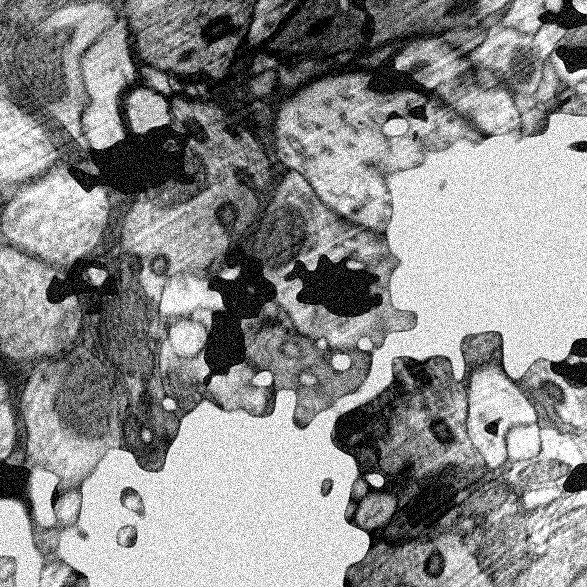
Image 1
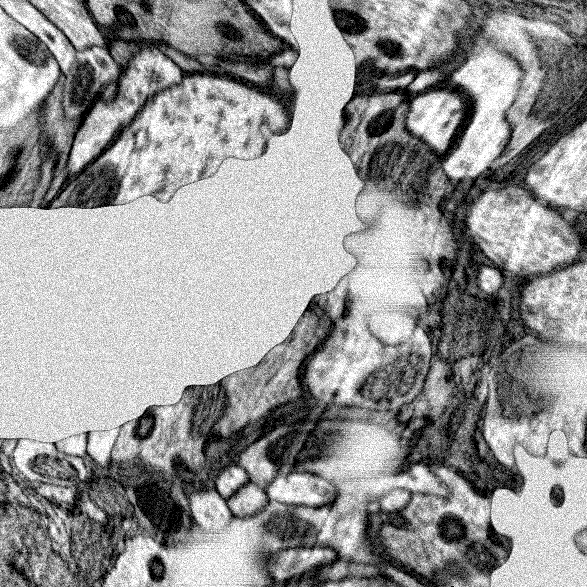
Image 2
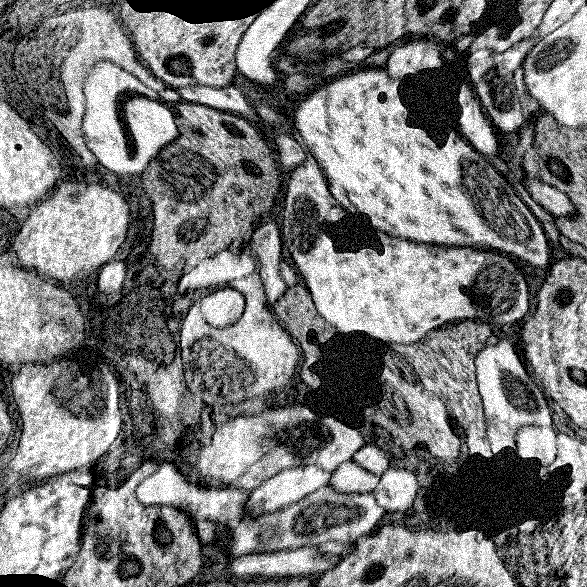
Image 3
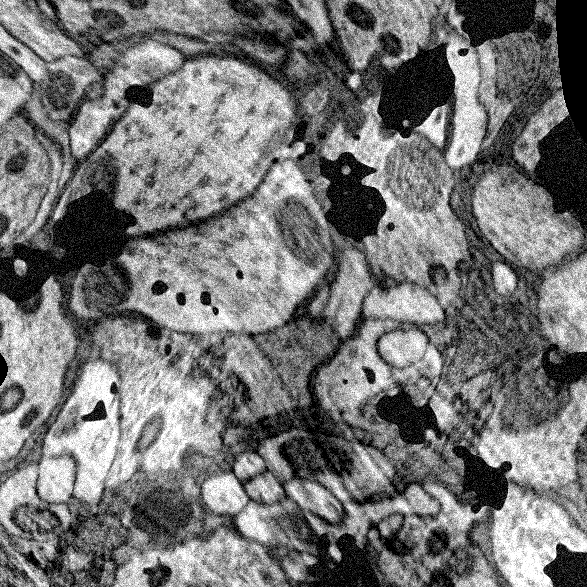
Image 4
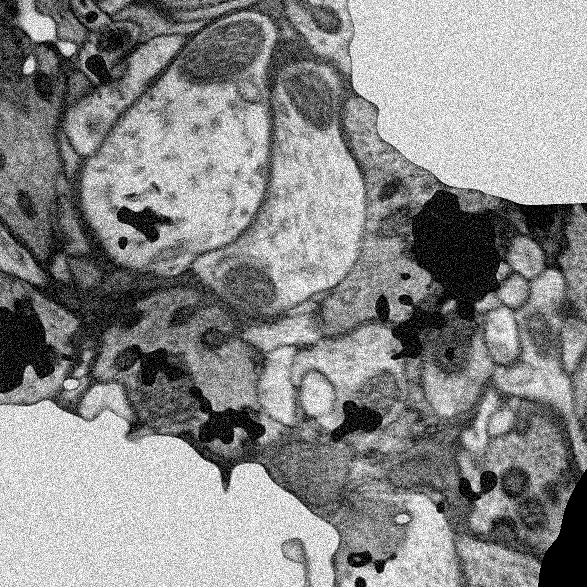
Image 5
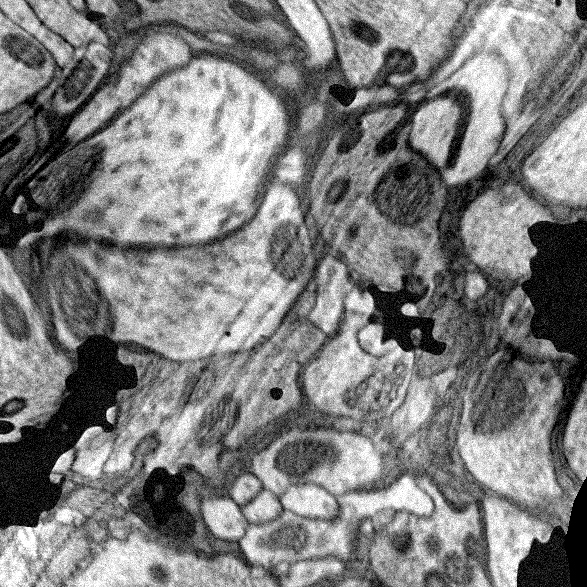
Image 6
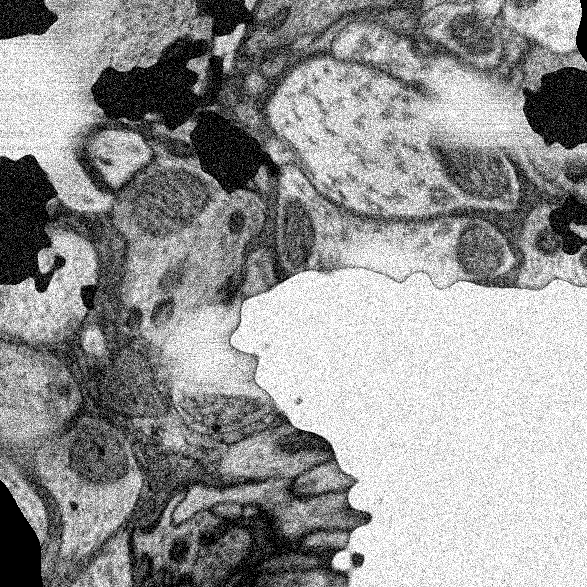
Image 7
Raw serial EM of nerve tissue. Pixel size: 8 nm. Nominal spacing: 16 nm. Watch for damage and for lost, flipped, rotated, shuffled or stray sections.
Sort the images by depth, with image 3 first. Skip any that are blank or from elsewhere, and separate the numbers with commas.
3, 6, 7, 4, 2, 5, 1

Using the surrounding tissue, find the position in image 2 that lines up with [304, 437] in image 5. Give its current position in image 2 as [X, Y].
[437, 316]

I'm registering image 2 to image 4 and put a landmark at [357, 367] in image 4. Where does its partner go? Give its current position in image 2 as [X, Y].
[350, 346]

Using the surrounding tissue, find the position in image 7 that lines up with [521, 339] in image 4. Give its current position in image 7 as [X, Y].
[100, 400]

